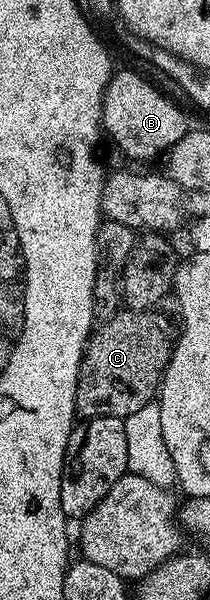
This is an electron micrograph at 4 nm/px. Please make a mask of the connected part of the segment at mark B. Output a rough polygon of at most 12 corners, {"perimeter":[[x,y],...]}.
{"perimeter":[[131,68],[112,71],[102,131],[131,160],[165,154],[187,116]]}

